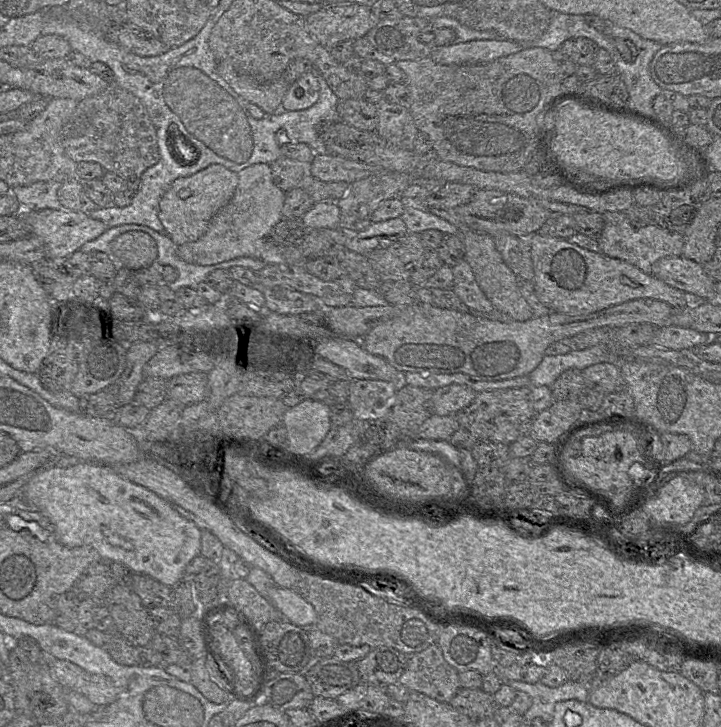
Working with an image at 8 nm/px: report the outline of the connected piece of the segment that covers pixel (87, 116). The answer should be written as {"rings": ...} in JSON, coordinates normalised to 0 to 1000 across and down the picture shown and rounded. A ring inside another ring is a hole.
{"rings":[[[153,116],[141,128],[107,142],[103,155],[87,173],[86,199],[93,215],[103,223],[133,223],[147,237],[160,238],[175,248],[180,243],[196,243],[202,232],[221,220],[216,177],[201,146],[182,127],[160,116]]]}

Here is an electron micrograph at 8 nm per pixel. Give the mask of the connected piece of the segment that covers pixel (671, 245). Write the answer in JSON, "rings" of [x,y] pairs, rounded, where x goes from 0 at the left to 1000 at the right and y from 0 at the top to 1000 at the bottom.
{"rings":[[[852,287],[836,290],[838,314],[829,327],[834,347],[847,355],[874,362],[895,376],[903,376],[904,365],[925,352],[945,352],[949,338],[949,323],[929,319],[910,308],[881,312],[867,292]]]}

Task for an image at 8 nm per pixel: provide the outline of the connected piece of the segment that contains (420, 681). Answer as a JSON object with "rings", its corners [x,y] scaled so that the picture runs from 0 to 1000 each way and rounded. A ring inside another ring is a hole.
{"rings":[[[607,886],[567,901],[553,939],[613,967],[624,967],[639,946],[637,924],[620,912]]]}

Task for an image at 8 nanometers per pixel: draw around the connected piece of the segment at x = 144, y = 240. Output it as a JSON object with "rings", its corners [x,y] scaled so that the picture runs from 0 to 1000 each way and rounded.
{"rings":[[[186,316],[162,325],[154,344],[161,362],[182,373],[216,365],[218,337],[201,319]]]}

